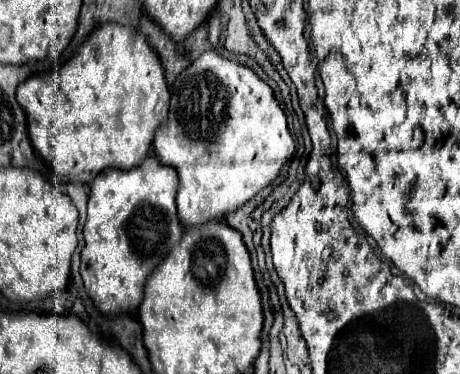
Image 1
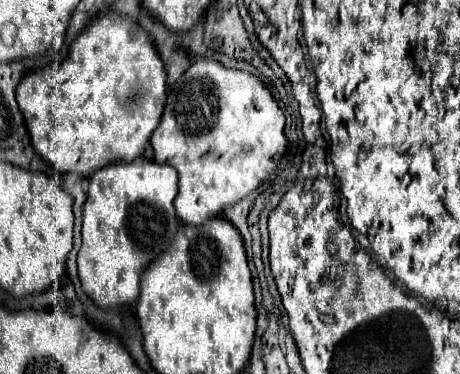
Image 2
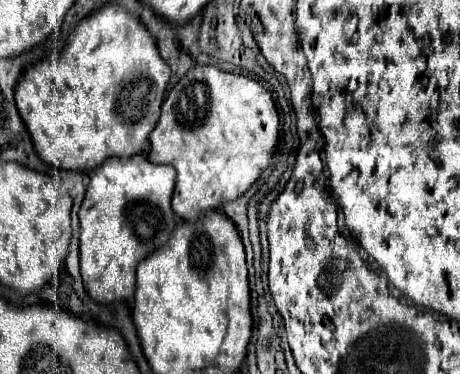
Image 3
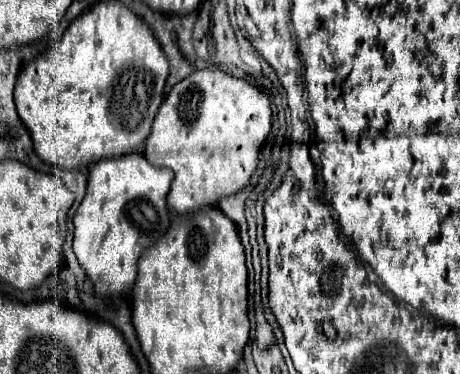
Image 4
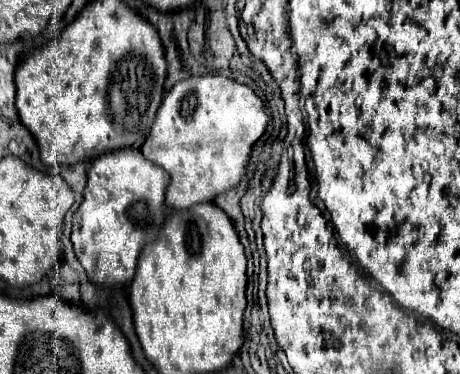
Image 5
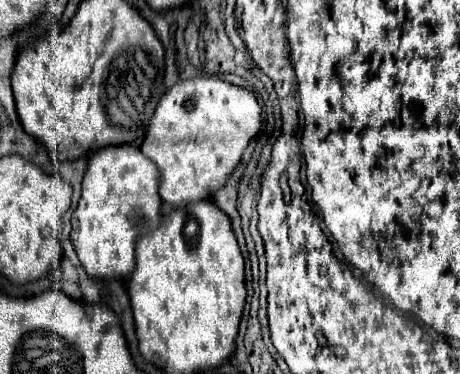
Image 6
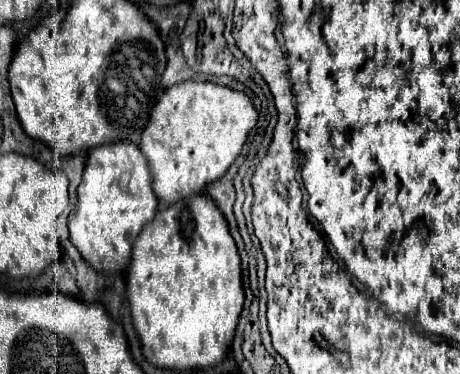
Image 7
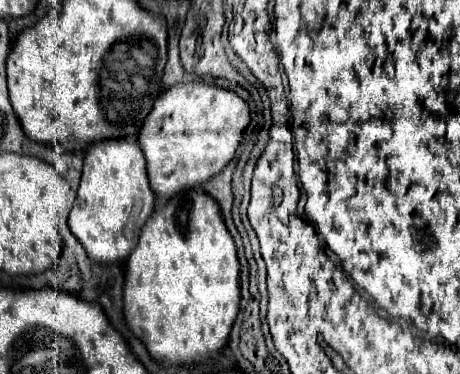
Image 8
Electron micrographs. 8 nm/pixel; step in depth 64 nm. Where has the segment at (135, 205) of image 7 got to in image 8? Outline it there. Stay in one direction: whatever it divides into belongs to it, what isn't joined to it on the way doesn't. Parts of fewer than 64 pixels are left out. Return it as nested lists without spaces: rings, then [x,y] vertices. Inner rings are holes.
[[[126,138],[94,142],[86,152],[80,188],[68,216],[68,226],[84,244],[88,256],[96,262],[124,260],[132,252],[140,228],[152,210],[154,192],[148,184],[146,160],[138,142]]]

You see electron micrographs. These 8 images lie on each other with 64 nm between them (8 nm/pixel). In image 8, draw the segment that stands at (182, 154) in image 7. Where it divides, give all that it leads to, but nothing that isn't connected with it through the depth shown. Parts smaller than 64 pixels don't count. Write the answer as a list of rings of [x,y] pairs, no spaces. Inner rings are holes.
[[[182,82],[162,92],[138,134],[152,190],[158,196],[170,198],[184,188],[196,188],[216,176],[236,154],[248,122],[248,104],[238,94],[220,86]]]

